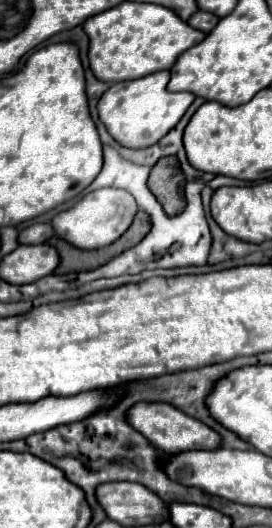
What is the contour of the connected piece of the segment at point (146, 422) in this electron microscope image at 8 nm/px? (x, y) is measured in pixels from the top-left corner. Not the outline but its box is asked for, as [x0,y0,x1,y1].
[126,402,220,454]

